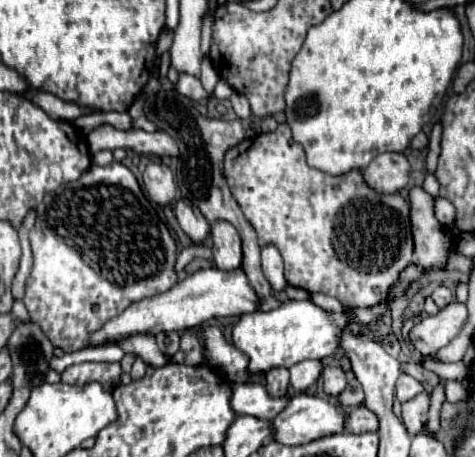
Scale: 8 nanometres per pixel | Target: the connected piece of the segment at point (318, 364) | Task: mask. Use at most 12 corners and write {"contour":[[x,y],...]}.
{"contour":[[303,360],[289,368],[291,386],[301,392],[323,372],[321,360]]}

